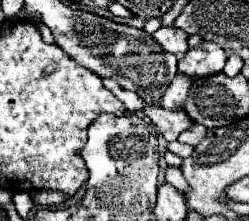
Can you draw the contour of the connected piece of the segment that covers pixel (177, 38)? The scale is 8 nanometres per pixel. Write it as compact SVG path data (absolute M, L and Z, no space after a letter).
M160 27L154 35L152 35L162 47L164 51L176 55L178 59L182 59L188 53L188 35L184 31L178 31L176 27Z

